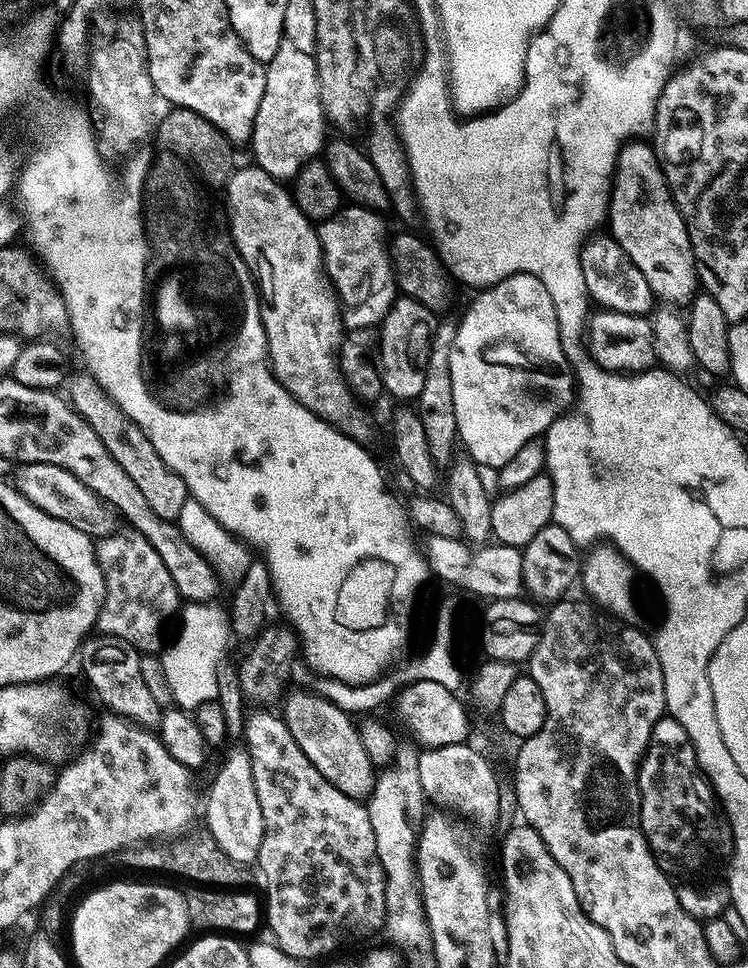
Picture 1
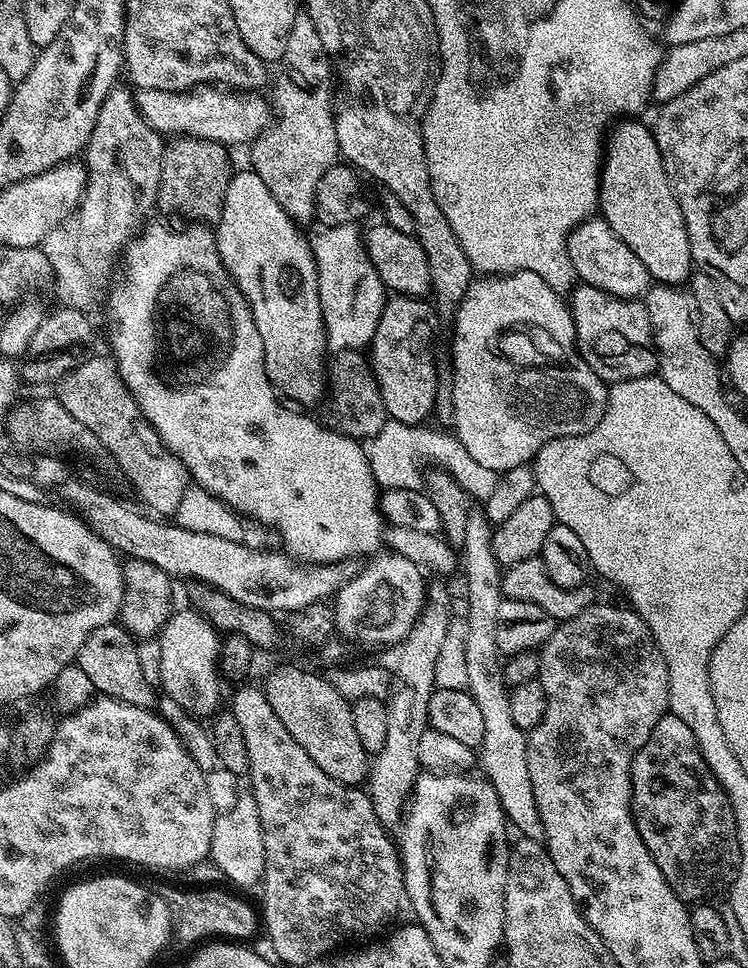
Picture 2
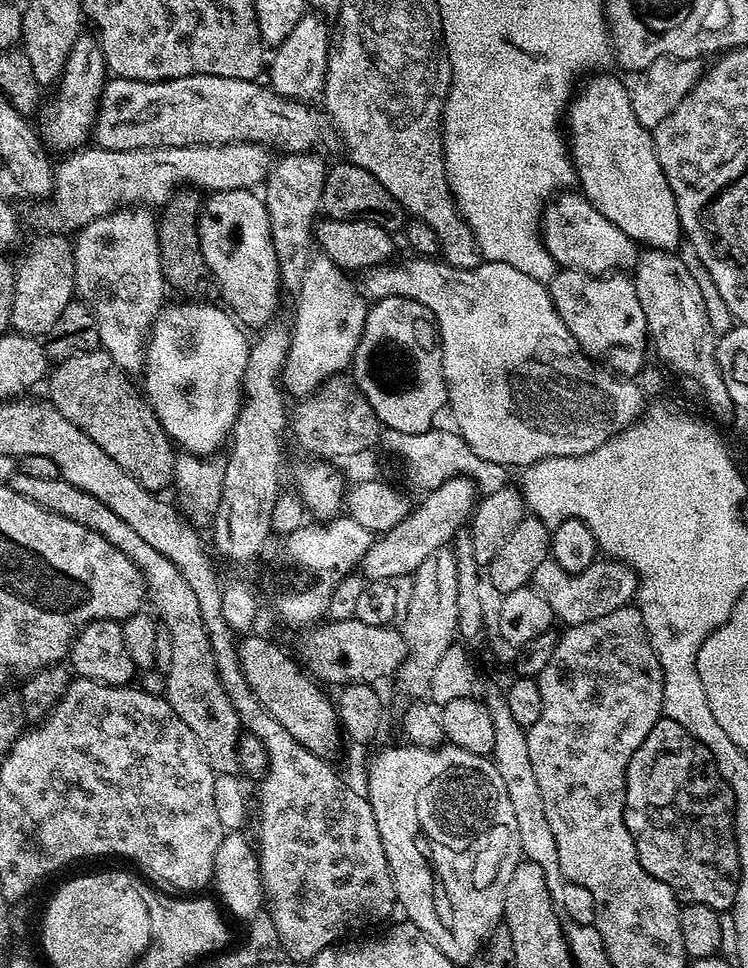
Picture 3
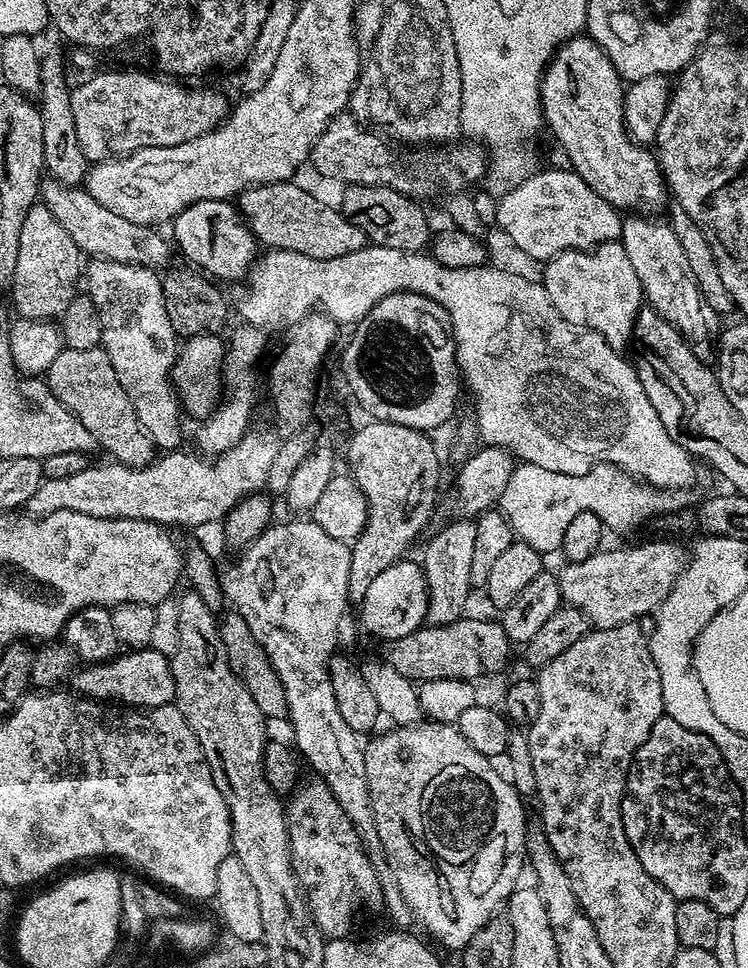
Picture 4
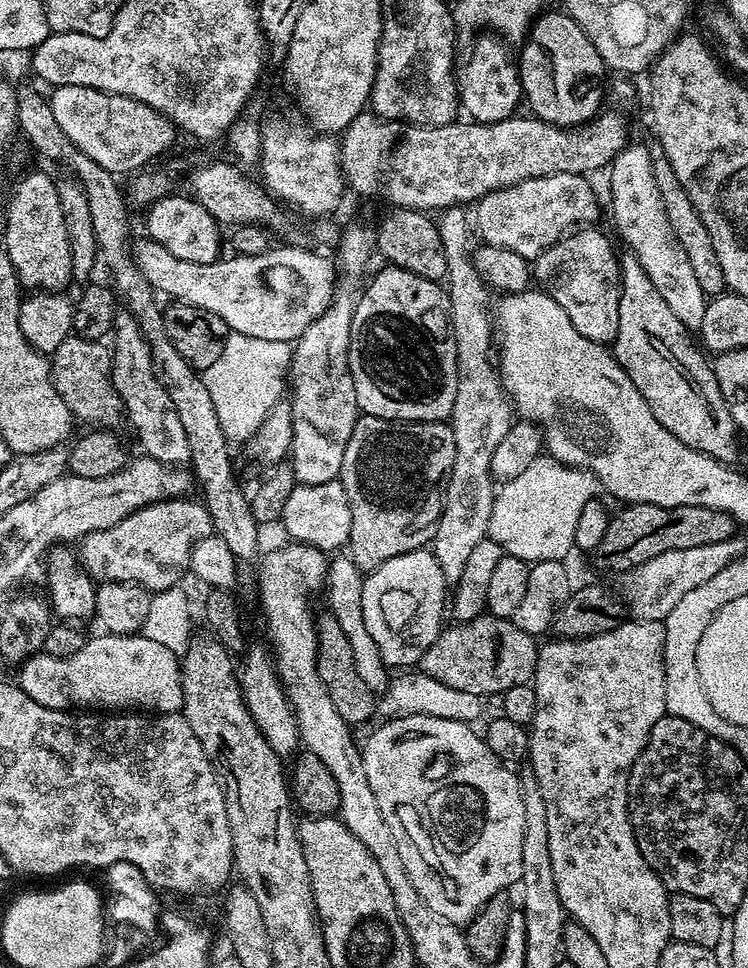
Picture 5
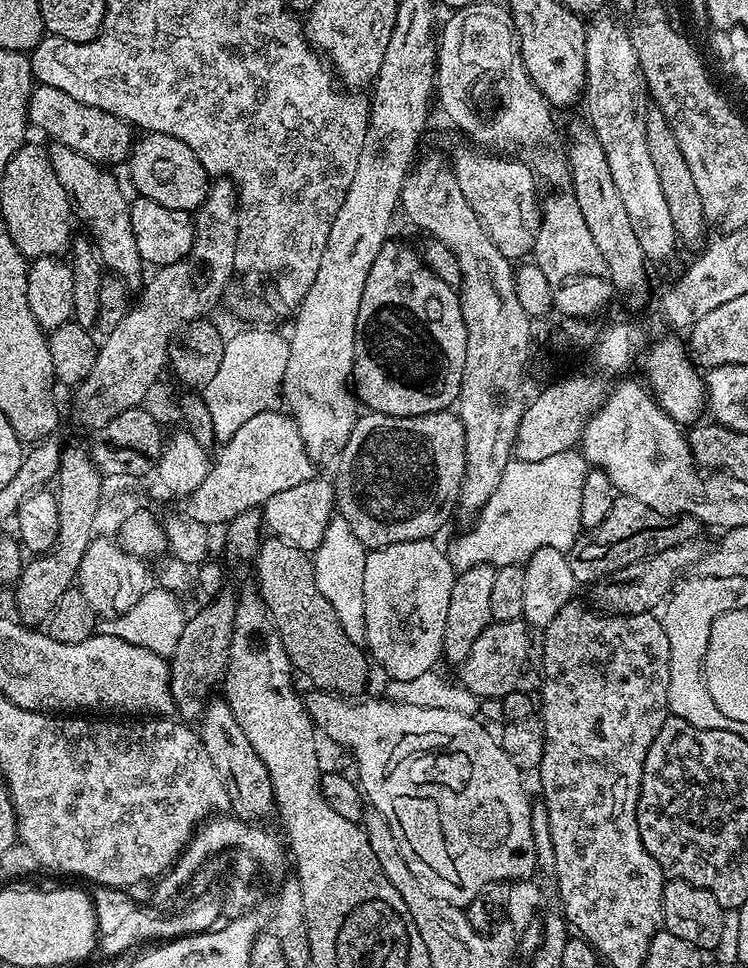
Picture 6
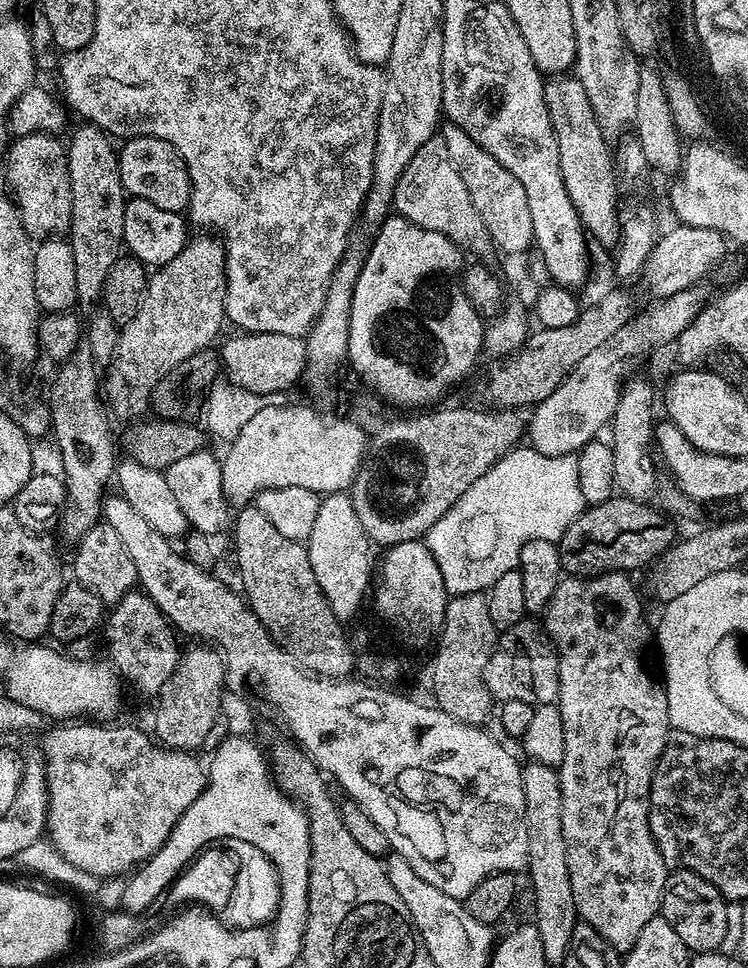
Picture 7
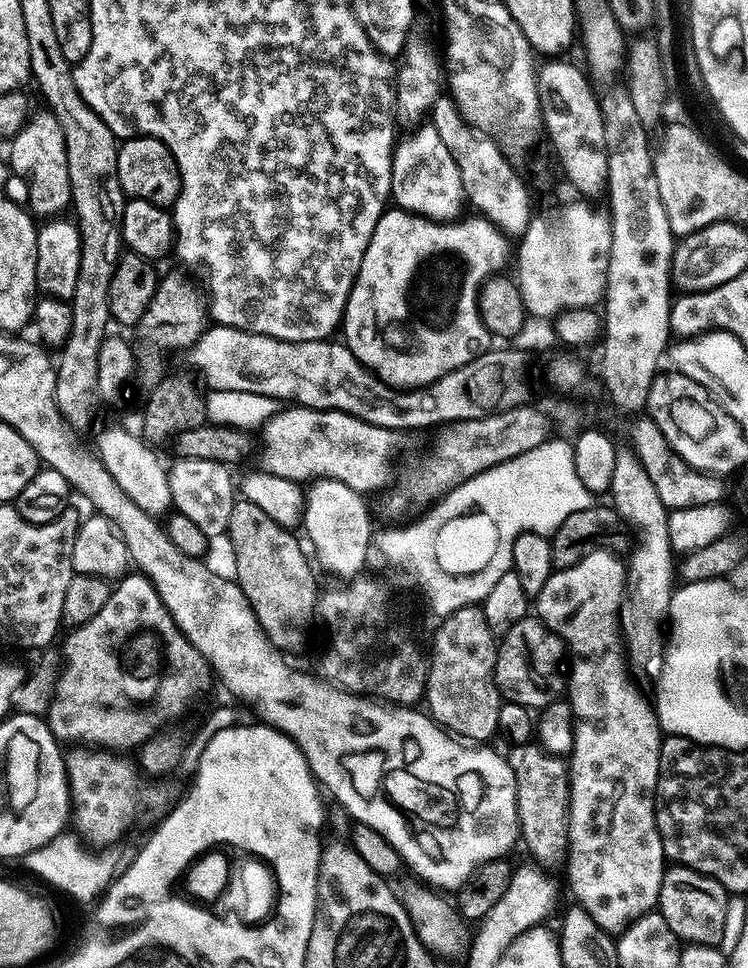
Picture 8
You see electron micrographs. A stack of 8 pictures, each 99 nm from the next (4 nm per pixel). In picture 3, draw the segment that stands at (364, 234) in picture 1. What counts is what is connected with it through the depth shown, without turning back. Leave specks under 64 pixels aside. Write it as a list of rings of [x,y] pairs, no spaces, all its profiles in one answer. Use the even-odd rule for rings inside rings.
[[[323,254],[313,255],[306,266],[306,274],[302,278],[302,286],[295,293],[296,321],[291,321],[292,341],[288,357],[284,363],[282,384],[289,397],[303,398],[311,396],[317,388],[331,378],[341,375],[351,365],[352,355],[362,338],[362,330],[366,326],[366,318],[370,307],[363,291],[351,280],[345,269],[339,268],[330,257]]]

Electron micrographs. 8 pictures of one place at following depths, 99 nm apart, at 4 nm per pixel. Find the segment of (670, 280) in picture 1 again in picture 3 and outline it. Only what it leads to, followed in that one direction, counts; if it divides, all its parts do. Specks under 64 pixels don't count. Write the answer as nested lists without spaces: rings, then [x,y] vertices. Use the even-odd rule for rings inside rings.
[[[592,74],[583,81],[584,89],[582,84],[566,113],[566,140],[570,145],[579,191],[598,211],[606,214],[606,218],[610,218],[610,222],[614,222],[614,226],[618,226],[622,234],[635,240],[637,245],[645,249],[660,248],[663,252],[679,249],[682,233],[678,206],[674,202],[670,182],[666,182],[666,174],[662,174],[652,133],[634,114],[629,85],[624,85],[616,76],[600,75],[604,74]]]

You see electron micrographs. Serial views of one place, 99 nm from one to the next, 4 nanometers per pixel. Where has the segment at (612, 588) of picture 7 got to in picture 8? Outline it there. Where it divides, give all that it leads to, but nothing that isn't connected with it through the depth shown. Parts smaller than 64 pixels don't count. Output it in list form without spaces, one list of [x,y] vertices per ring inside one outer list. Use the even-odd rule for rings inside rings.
[[[594,548],[588,551],[585,551],[583,555],[580,557],[580,561],[574,566],[570,566],[569,568],[557,568],[553,571],[553,574],[550,578],[546,578],[546,586],[542,586],[542,590],[538,595],[534,598],[534,612],[539,619],[544,621],[544,624],[547,625],[548,628],[552,629],[552,631],[557,632],[558,635],[563,637],[565,643],[570,647],[571,653],[572,650],[576,654],[576,658],[571,659],[570,662],[570,675],[566,680],[566,699],[569,704],[572,706],[572,713],[574,715],[574,723],[576,725],[576,738],[572,743],[572,751],[570,753],[570,765],[568,767],[568,780],[570,782],[570,798],[568,799],[568,850],[566,853],[566,865],[568,864],[568,878],[570,880],[570,884],[572,886],[572,896],[577,905],[579,907],[584,908],[586,910],[586,914],[590,914],[590,918],[594,918],[594,922],[598,922],[598,926],[602,926],[602,930],[606,930],[610,934],[619,934],[624,931],[624,929],[628,926],[628,924],[637,920],[638,917],[644,916],[647,912],[653,911],[660,903],[660,891],[662,890],[662,878],[664,877],[666,871],[666,857],[664,855],[664,851],[662,850],[662,838],[660,837],[660,831],[658,830],[658,826],[656,825],[656,809],[658,807],[658,797],[656,794],[656,787],[658,786],[658,782],[660,781],[660,745],[662,743],[662,729],[660,726],[660,720],[656,716],[655,707],[650,703],[649,697],[648,700],[643,696],[642,693],[636,689],[636,684],[634,681],[628,677],[628,672],[630,673],[629,665],[626,663],[626,649],[624,647],[624,638],[620,635],[620,607],[622,606],[622,602],[624,601],[626,595],[626,564],[623,559],[619,560],[617,553],[615,551],[606,549],[606,548]]]

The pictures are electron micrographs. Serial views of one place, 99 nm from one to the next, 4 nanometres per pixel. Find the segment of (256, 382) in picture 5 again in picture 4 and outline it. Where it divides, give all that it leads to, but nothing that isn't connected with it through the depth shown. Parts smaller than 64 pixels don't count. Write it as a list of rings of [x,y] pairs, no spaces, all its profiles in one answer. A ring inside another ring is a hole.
[[[241,323],[240,328],[232,332],[232,337],[227,337],[226,351],[224,353],[224,366],[222,369],[222,388],[226,395],[217,403],[216,411],[203,423],[204,428],[196,432],[196,444],[205,457],[215,458],[223,455],[226,450],[233,448],[244,435],[250,431],[252,420],[252,391],[256,388],[256,363],[264,356],[264,347],[267,346],[268,340],[265,329],[256,328],[252,324]]]

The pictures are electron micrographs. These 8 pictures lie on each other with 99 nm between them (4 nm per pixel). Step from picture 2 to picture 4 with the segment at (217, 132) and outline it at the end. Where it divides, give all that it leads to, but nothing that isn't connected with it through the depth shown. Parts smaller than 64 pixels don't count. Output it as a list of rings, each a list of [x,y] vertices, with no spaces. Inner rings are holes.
[[[100,72],[71,89],[74,130],[78,130],[82,154],[90,162],[119,160],[143,148],[178,146],[213,132],[227,120],[230,103],[222,93],[212,88],[183,88],[183,83],[156,76]],[[343,112],[327,124],[320,141],[312,147],[310,162],[320,175],[340,180],[342,184],[386,185],[414,198],[426,195],[430,190],[429,183],[436,188],[446,188],[448,192],[465,191],[470,188],[470,184],[482,180],[487,171],[485,153],[474,144],[456,144],[452,146],[454,148],[431,151],[434,153],[423,160],[420,169],[416,166],[407,167],[389,145],[391,146],[391,143],[379,133],[365,129],[352,113]]]

